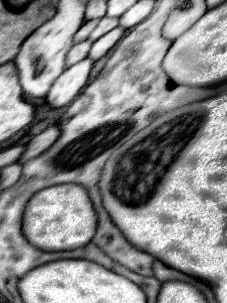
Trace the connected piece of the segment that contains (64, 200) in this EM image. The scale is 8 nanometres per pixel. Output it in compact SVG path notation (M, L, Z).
M52 185L32 195L24 209L22 233L30 245L42 251L68 251L88 245L96 233L96 213L86 189L80 185Z

